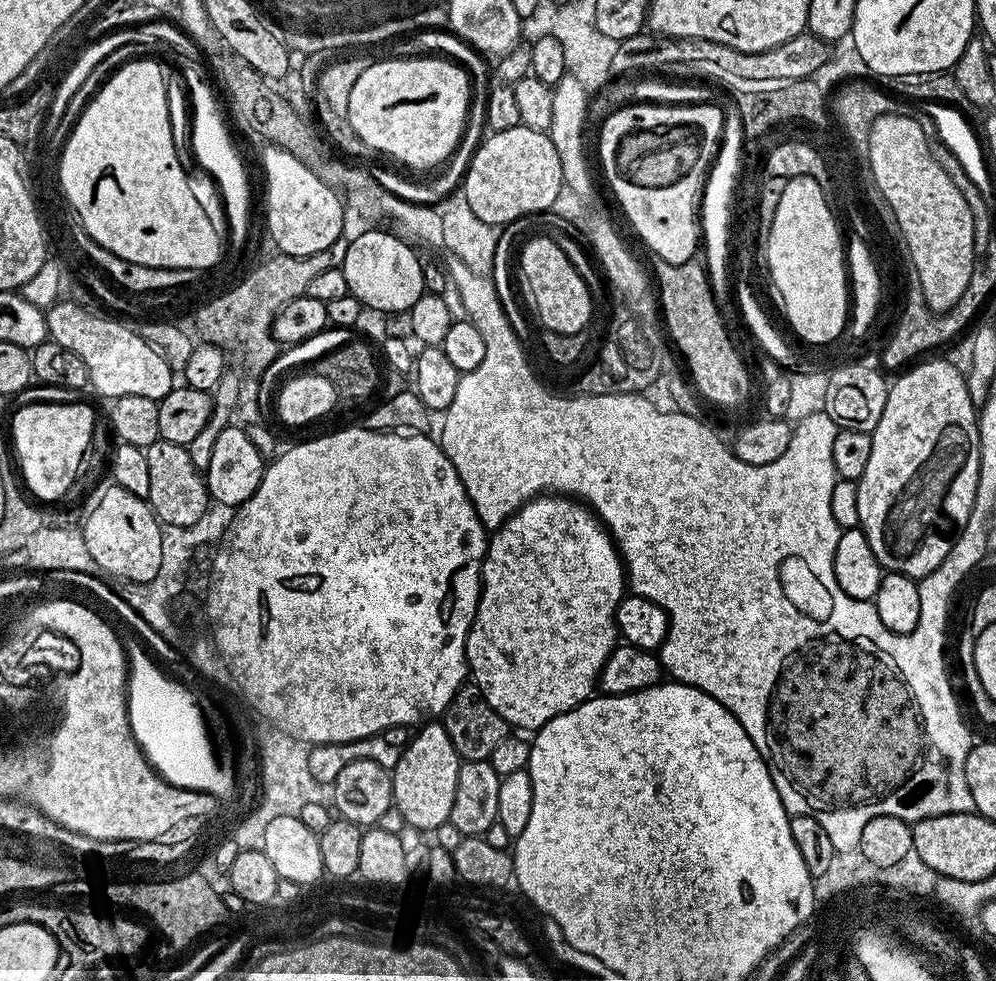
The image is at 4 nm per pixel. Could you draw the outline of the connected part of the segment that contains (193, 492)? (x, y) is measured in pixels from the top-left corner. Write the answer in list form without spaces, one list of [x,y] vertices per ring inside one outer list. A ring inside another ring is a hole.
[[[158,439],[149,448],[143,449],[147,469],[150,472],[150,490],[147,502],[161,524],[170,523],[190,527],[208,508],[210,497],[205,477],[190,460],[187,447],[183,444]]]

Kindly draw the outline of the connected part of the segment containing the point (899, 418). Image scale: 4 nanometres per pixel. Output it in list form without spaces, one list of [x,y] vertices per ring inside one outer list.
[[[944,358],[928,360],[925,364],[920,363],[913,363],[911,367],[904,370],[909,370],[909,372],[901,371],[899,373],[901,376],[896,381],[891,381],[885,409],[882,411],[882,418],[879,419],[877,428],[871,432],[870,463],[866,466],[866,474],[862,474],[862,478],[858,482],[859,528],[866,534],[866,538],[870,542],[870,550],[874,550],[881,568],[888,572],[897,572],[903,576],[908,576],[917,582],[923,581],[936,573],[938,566],[942,566],[942,562],[950,554],[954,542],[960,536],[960,531],[966,526],[966,518],[970,518],[970,510],[974,510],[974,498],[978,490],[978,466],[980,465],[980,435],[978,434],[978,422],[976,421],[978,408],[971,402],[965,375],[956,370]]]

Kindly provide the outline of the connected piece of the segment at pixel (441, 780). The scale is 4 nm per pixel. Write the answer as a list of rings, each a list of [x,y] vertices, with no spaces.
[[[428,722],[420,730],[409,744],[403,745],[398,766],[391,769],[394,786],[392,803],[402,814],[409,829],[417,828],[420,832],[431,833],[438,826],[448,823],[450,806],[454,806],[454,786],[458,786],[458,770],[462,761],[443,723]]]

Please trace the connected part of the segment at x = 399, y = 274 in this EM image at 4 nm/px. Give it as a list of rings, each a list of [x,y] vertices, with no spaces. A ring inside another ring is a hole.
[[[364,232],[361,236],[351,237],[346,258],[342,265],[346,274],[346,282],[351,295],[357,296],[361,305],[377,308],[380,314],[390,312],[407,312],[418,302],[420,296],[425,295],[423,286],[422,260],[412,253],[411,243],[403,244],[399,235],[391,236],[388,232]]]

